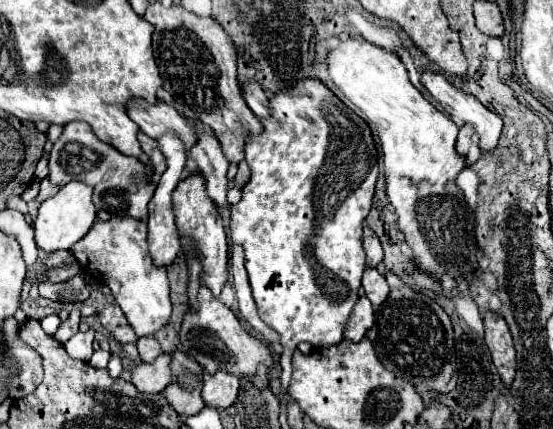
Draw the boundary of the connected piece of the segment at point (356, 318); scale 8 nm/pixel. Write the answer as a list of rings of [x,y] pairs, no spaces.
[[[359,298],[359,302],[355,304],[353,312],[351,312],[351,318],[349,318],[349,324],[347,324],[347,330],[345,330],[345,336],[347,340],[361,340],[367,330],[373,326],[373,308],[371,308],[371,302],[367,302],[367,298]]]

